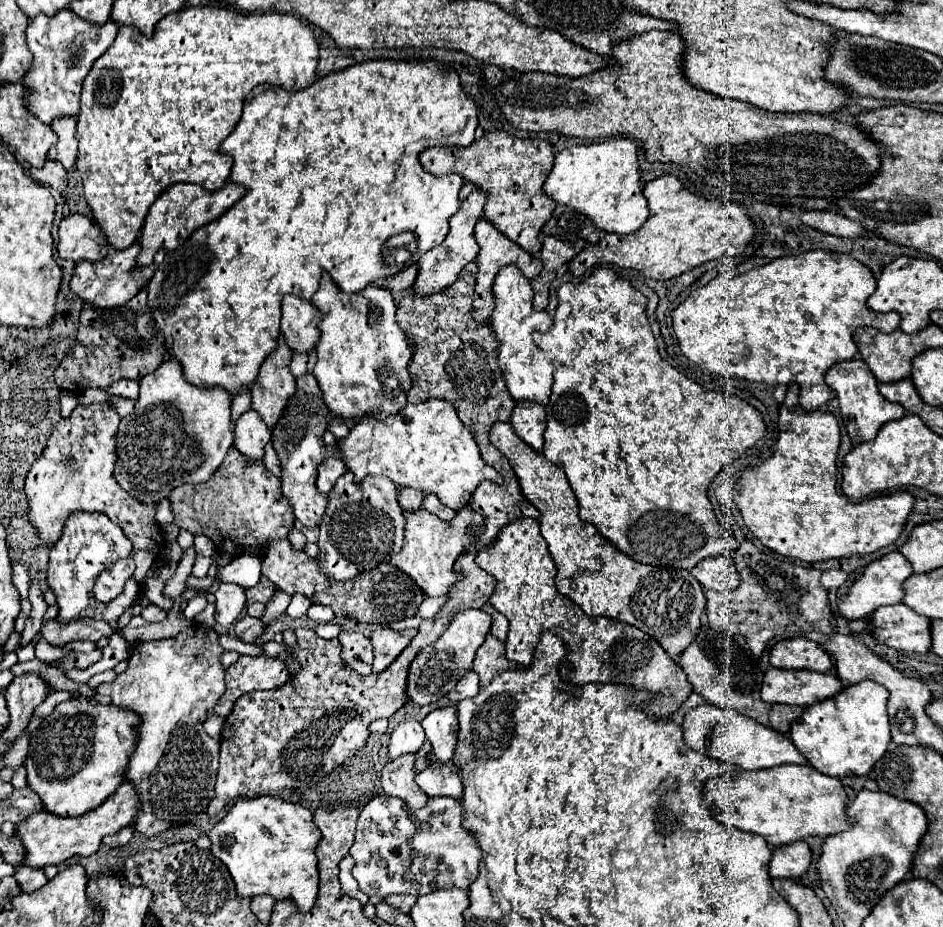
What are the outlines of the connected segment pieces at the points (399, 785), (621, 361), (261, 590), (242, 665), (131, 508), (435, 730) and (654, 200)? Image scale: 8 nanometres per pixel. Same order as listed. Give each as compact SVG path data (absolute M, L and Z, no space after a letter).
M401 755L399 759L389 761L381 775L383 791L387 795L401 797L411 809L419 809L429 801L425 791L415 783L415 759L417 755Z
M599 267L593 271L593 275L589 279L585 279L581 283L563 283L557 289L557 299L559 299L559 305L555 309L555 317L551 315L553 323L549 327L545 327L543 331L533 333L535 345L541 347L541 351L539 351L541 357L555 363L553 391L551 391L549 405L545 407L551 417L549 417L549 423L545 429L543 455L547 461L551 461L553 465L559 465L565 471L569 485L571 485L573 493L577 495L579 517L587 523L593 523L597 527L597 531L603 537L607 537L619 551L623 551L631 559L635 559L639 563L647 563L647 565L691 569L701 559L739 549L739 543L735 541L733 533L717 521L717 517L713 513L713 505L707 497L707 489L709 489L713 477L725 465L729 465L737 457L741 457L749 447L753 447L765 435L767 429L765 429L761 413L755 407L751 407L747 401L743 401L735 395L725 395L719 391L703 389L701 385L697 385L695 381L687 379L683 373L673 369L667 361L663 361L659 351L657 351L657 341L655 341L651 327L649 327L649 321L647 321L647 299L645 299L645 295L641 295L641 291L637 291L629 281L617 277L611 269Z
M265 581L265 583L259 583L253 591L249 591L247 593L247 603L251 605L251 603L255 603L255 601L259 601L259 603L267 603L271 597L273 597L273 593L271 593L271 587L265 587L269 581Z
M267 655L239 657L225 671L227 689L219 699L219 707L213 711L221 717L227 717L243 693L251 693L257 689L275 689L287 681L287 669L281 659L273 659Z
M109 403L77 405L71 417L57 423L41 459L33 463L25 479L29 519L37 527L45 545L53 545L59 539L63 525L73 511L97 511L121 525L135 549L149 549L157 559L163 557L161 551L165 539L161 535L161 525L155 521L157 503L141 503L139 499L133 499L119 487L113 475L117 463L115 431L119 423L121 415Z
M441 707L431 711L423 721L421 721L427 739L433 745L433 753L441 763L451 761L455 743L457 743L457 707Z
M663 175L649 181L643 195L647 197L651 211L645 225L631 235L603 235L595 247L587 247L569 263L573 275L585 273L593 265L611 263L633 267L651 279L673 279L705 261L723 257L733 245L735 233L743 235L743 241L749 241L755 235L755 225L743 207L695 195L685 189L681 179L675 175Z

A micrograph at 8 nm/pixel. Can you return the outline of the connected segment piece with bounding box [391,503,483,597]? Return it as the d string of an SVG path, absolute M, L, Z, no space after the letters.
M465 503L451 521L439 521L439 517L429 513L425 507L419 511L405 511L405 543L401 551L391 557L391 563L407 573L425 591L427 597L445 595L451 583L457 583L459 579L459 573L453 571L457 557L475 547L477 537L471 529L481 527L481 523L483 515L479 515L469 503Z

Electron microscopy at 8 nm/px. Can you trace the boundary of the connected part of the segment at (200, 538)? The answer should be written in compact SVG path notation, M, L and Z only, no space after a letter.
M195 535L195 549L199 555L205 555L205 557L211 557L215 553L215 545L205 535Z

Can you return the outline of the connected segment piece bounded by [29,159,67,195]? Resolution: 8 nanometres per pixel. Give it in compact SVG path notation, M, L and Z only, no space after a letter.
M47 159L43 169L35 169L31 167L31 177L37 183L43 183L47 187L53 187L55 191L59 191L61 195L65 195L65 187L67 187L67 171L63 169L63 165L55 159Z

